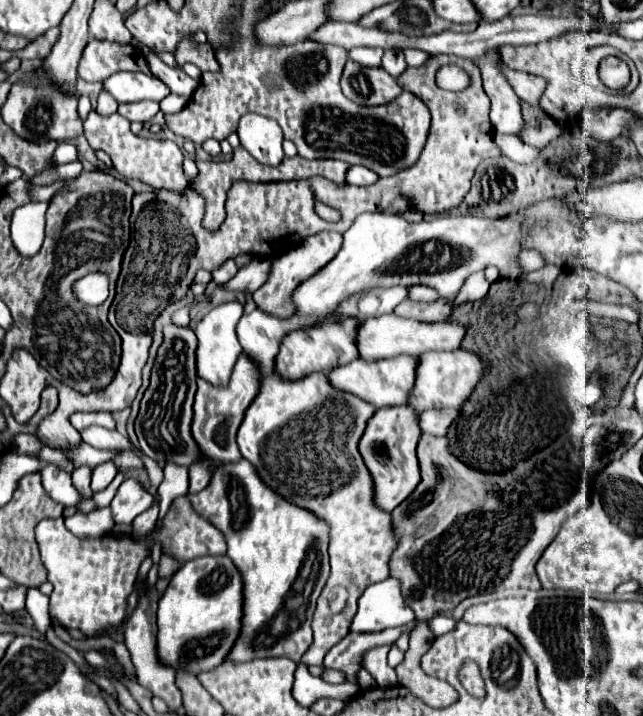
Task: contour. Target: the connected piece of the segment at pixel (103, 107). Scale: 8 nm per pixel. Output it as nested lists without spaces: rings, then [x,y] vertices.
[[[102,90],[100,92],[100,96],[98,96],[98,106],[96,106],[96,112],[100,112],[102,116],[110,116],[110,114],[114,114],[118,110],[118,102],[106,92],[106,90]]]

